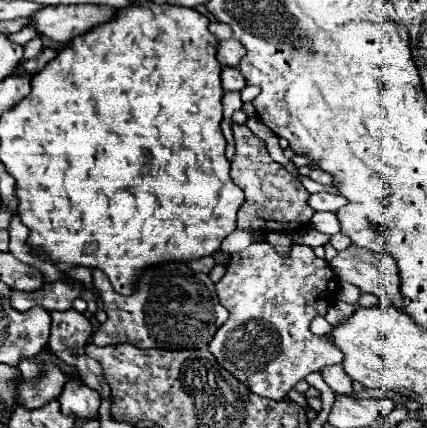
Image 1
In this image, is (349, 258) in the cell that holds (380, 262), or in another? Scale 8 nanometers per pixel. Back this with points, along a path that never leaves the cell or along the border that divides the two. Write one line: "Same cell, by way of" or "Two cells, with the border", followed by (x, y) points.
Same cell, by way of (365, 258)

